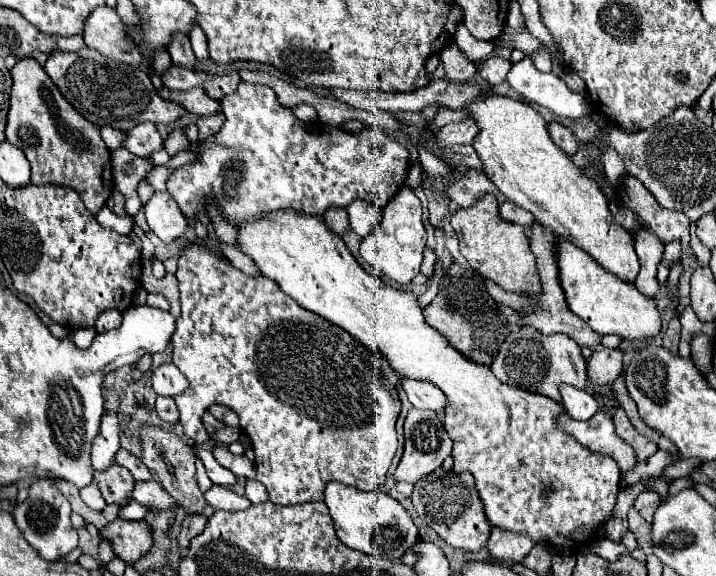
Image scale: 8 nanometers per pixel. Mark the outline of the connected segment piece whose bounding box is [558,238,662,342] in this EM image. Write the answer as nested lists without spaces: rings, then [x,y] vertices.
[[[562,238],[558,240],[558,268],[570,310],[598,334],[616,334],[622,340],[644,342],[660,332],[662,320],[654,298],[644,296],[632,282],[622,282],[618,276],[606,272],[584,250]]]

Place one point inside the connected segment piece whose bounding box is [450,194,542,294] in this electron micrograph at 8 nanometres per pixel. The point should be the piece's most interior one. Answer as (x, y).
(499, 250)

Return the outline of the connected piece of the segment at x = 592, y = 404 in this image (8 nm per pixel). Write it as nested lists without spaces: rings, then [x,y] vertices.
[[[562,384],[560,394],[562,394],[562,400],[564,400],[564,410],[574,420],[590,420],[600,410],[598,402],[586,390],[578,390],[574,386]]]

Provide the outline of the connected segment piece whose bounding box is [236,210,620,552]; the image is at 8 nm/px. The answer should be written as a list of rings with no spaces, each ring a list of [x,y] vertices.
[[[276,210],[274,214],[242,222],[238,226],[236,242],[238,250],[250,256],[256,268],[266,278],[272,278],[282,292],[294,298],[300,306],[338,324],[364,346],[380,350],[400,376],[430,380],[446,394],[448,406],[444,426],[454,444],[454,470],[470,472],[476,478],[476,488],[492,526],[526,532],[532,542],[542,540],[554,548],[578,552],[588,546],[596,532],[608,522],[620,490],[618,464],[606,454],[584,448],[572,436],[556,428],[556,416],[562,412],[560,404],[540,394],[502,384],[488,366],[474,364],[452,348],[440,332],[426,324],[416,296],[396,290],[368,274],[350,254],[344,240],[324,224],[322,216],[296,214],[296,210]]]

